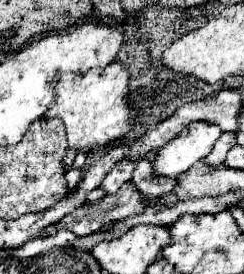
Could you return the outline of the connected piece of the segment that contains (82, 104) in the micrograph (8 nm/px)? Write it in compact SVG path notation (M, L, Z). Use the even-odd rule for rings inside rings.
M111 63L109 67L95 67L85 75L63 73L55 85L57 101L45 113L45 119L61 119L65 125L69 149L73 151L93 151L95 147L107 147L111 141L123 137L133 125L135 111L129 107L127 91L129 73L121 63Z

